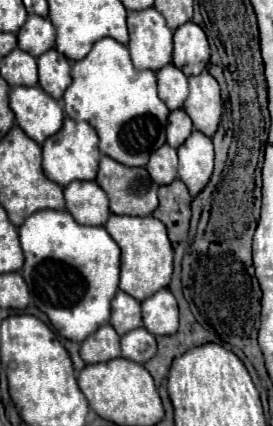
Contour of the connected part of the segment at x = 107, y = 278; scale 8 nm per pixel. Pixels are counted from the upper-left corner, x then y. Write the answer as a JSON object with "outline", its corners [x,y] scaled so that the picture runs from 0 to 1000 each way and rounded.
{"outline":[[[147,493],[73,531],[73,573],[95,601],[81,648],[125,690],[125,714],[183,746],[205,779],[249,798],[300,803],[403,746],[403,709],[432,685],[440,582],[381,531],[300,531],[242,493]]]}

